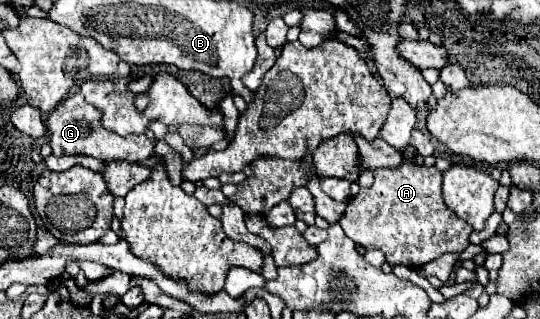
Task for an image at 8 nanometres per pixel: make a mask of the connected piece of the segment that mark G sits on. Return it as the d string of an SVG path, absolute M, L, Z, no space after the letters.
M72 95L64 99L46 119L46 127L50 131L50 147L54 155L90 155L100 161L128 161L128 163L138 163L144 161L152 155L156 139L148 139L146 135L128 135L120 137L118 133L106 131L98 127L98 111L82 99L82 95Z

